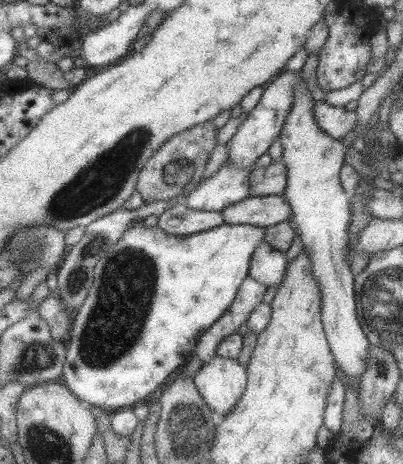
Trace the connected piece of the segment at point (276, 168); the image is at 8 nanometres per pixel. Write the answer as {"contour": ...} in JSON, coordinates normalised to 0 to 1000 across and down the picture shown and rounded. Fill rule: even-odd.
{"contour":[[[700,338],[672,345],[658,360],[633,358],[620,369],[620,422],[702,420],[710,399],[710,362]]]}

